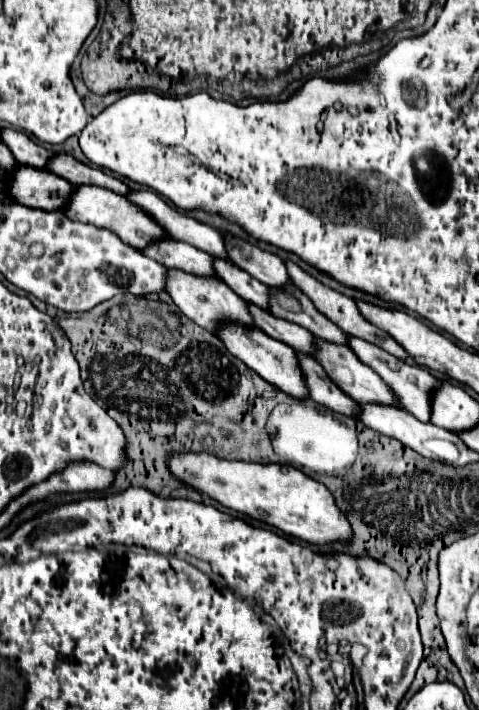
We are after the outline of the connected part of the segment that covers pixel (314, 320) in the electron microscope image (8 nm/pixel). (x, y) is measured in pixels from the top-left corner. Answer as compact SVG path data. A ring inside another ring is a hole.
M295 284L285 290L271 288L271 312L277 318L307 328L311 334L325 342L349 344L349 336L339 326L329 322L329 318L325 318Z

